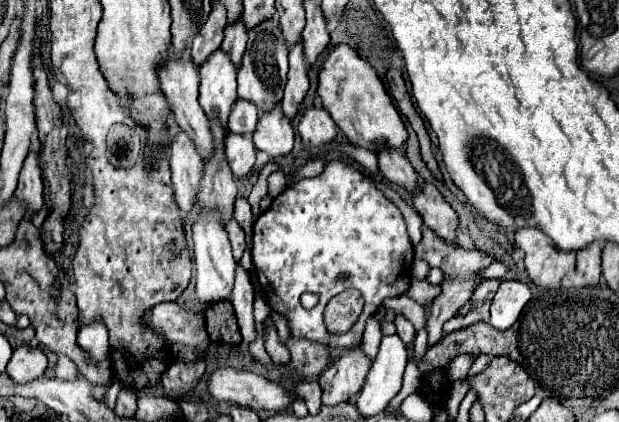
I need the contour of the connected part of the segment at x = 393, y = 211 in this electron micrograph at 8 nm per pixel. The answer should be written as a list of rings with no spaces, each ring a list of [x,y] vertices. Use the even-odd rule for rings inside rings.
[[[339,159],[327,161],[319,177],[299,179],[287,185],[285,191],[273,199],[271,207],[265,213],[261,213],[261,217],[253,225],[251,253],[253,253],[257,279],[261,283],[261,289],[265,291],[263,297],[267,299],[271,309],[281,313],[289,321],[291,333],[297,333],[315,341],[329,339],[329,347],[343,349],[359,343],[367,317],[375,313],[375,309],[383,303],[383,299],[405,293],[411,281],[413,245],[409,241],[401,211],[391,199],[385,197],[385,193],[375,185],[371,177],[363,175],[359,167]],[[343,273],[347,273],[347,277],[339,281],[339,275]],[[345,289],[359,289],[365,299],[365,307],[359,319],[355,321],[355,325],[347,333],[329,335],[323,323],[325,305],[329,303],[331,297],[339,295]],[[305,291],[319,293],[319,303],[313,309],[303,309],[303,305],[299,303],[299,297]]]

